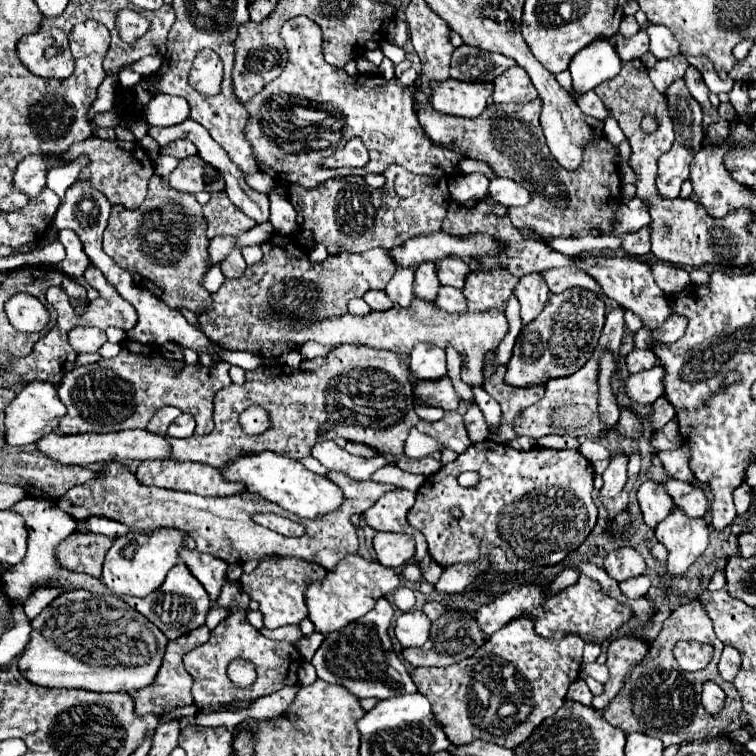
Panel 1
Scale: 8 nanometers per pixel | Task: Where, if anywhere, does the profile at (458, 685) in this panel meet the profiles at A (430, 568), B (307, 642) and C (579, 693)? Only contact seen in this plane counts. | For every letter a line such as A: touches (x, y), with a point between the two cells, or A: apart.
A: apart
B: apart
C: touches (569, 686)

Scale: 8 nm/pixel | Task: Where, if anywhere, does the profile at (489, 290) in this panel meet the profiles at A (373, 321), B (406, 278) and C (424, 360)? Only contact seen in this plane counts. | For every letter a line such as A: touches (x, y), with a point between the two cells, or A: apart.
A: touches (486, 310)
B: apart
C: apart

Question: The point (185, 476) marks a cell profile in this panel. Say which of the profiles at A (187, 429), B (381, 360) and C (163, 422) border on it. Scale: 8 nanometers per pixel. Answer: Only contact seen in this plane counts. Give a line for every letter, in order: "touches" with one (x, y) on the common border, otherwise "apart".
A: apart
B: touches (197, 461)
C: apart

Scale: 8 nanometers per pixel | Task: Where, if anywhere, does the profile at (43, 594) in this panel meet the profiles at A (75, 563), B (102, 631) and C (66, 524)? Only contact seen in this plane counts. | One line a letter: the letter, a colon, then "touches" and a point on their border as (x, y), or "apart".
A: apart
B: touches (47, 605)
C: touches (44, 586)

